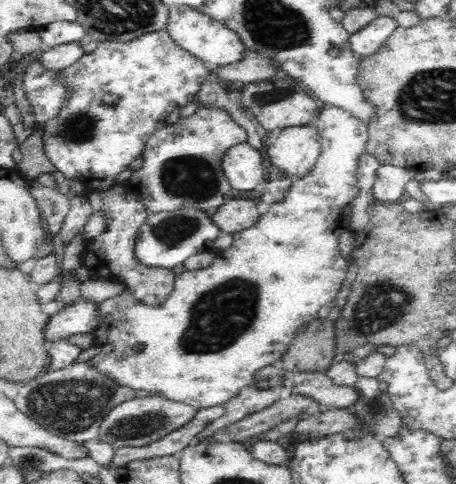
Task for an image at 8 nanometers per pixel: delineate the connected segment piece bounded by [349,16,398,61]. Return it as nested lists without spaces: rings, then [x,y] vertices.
[[[378,16],[349,38],[353,55],[362,61],[362,58],[376,54],[376,51],[388,40],[397,27],[396,21],[392,21],[392,18]]]

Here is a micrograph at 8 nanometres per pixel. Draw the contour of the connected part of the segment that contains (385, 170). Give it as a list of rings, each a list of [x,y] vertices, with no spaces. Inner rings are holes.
[[[382,165],[376,172],[375,180],[370,191],[373,202],[396,203],[404,196],[404,186],[408,180],[415,178],[416,170]]]

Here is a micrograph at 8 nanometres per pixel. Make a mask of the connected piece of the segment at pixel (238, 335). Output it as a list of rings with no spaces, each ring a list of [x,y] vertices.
[[[324,105],[313,121],[319,132],[319,144],[321,153],[318,156],[314,168],[306,173],[304,177],[296,178],[292,183],[292,188],[288,194],[279,201],[272,203],[265,214],[261,214],[258,222],[242,232],[233,233],[233,243],[226,250],[215,251],[214,261],[203,269],[186,270],[176,274],[174,280],[174,292],[163,302],[157,305],[136,304],[129,292],[123,290],[122,294],[108,298],[100,302],[98,306],[98,317],[100,317],[100,326],[93,330],[93,346],[99,347],[100,352],[92,357],[97,361],[97,368],[106,374],[108,378],[114,378],[124,386],[129,386],[134,391],[144,391],[150,394],[164,394],[167,398],[184,402],[194,406],[197,410],[210,408],[212,406],[222,406],[237,396],[244,388],[253,385],[257,373],[268,365],[280,364],[282,357],[288,352],[290,342],[296,338],[300,327],[308,324],[311,320],[317,318],[318,311],[328,302],[334,302],[336,294],[340,292],[346,272],[350,264],[340,252],[340,233],[342,231],[352,231],[350,222],[352,222],[352,202],[358,198],[360,188],[358,188],[358,164],[360,158],[366,154],[366,142],[368,142],[368,126],[360,122],[357,118],[348,114],[341,108],[332,105]]]

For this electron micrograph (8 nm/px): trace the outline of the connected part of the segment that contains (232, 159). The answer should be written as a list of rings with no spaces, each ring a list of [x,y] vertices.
[[[250,143],[238,144],[224,154],[223,171],[231,187],[254,190],[261,181],[264,181],[264,158],[260,150]]]

